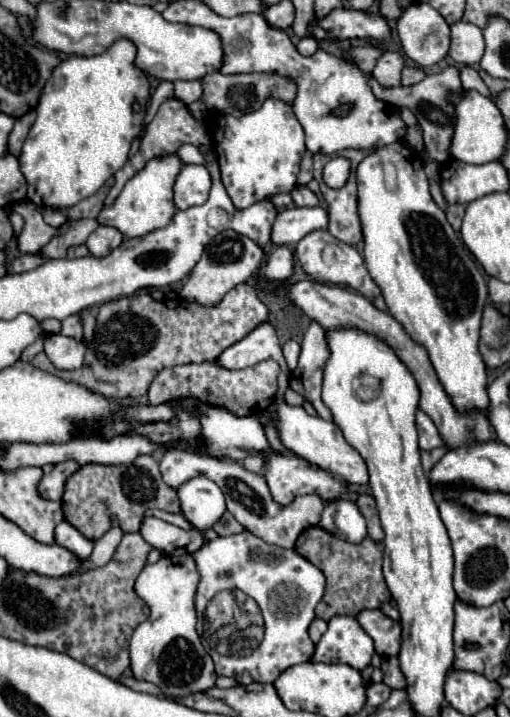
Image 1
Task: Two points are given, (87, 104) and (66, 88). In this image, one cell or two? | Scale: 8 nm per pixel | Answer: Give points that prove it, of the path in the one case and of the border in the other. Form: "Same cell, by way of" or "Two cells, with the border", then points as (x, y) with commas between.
Same cell, by way of (74, 100)

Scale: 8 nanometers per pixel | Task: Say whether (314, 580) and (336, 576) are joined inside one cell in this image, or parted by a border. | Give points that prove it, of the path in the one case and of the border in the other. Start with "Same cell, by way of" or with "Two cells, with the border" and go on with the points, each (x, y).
Two cells, with the border (301, 556), (315, 564), (317, 568), (320, 568), (320, 571), (323, 571), (326, 578), (325, 593), (316, 608)

